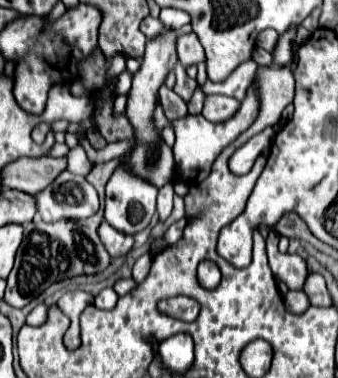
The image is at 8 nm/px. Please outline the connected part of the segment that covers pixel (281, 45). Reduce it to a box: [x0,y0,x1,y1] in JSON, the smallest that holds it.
[273,29,295,67]

